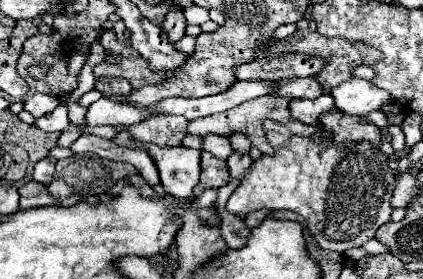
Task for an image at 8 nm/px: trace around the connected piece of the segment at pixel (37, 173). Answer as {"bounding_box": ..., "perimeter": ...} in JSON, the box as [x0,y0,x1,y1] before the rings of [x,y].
{"bounding_box":[32,157,56,185],"perimeter":[[[46,157],[46,159],[38,161],[38,163],[34,165],[34,173],[32,173],[34,181],[44,183],[44,185],[50,185],[52,175],[54,175],[54,163],[56,163],[56,159],[52,159],[52,157]]]}

